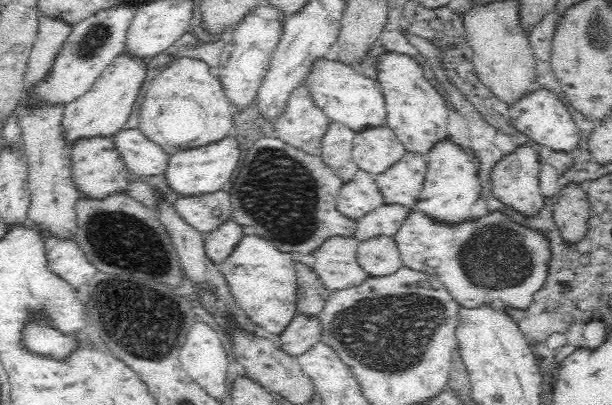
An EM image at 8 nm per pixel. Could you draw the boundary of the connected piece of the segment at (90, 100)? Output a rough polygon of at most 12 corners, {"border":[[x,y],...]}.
{"border":[[123,53],[86,93],[66,101],[61,139],[112,136],[146,81],[145,59]]}

